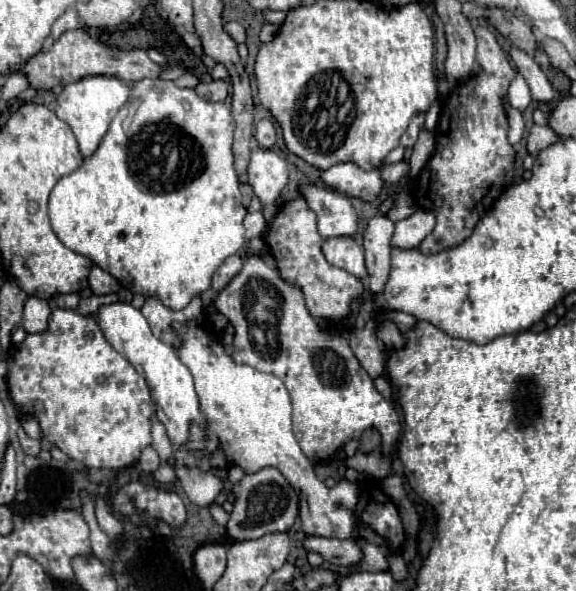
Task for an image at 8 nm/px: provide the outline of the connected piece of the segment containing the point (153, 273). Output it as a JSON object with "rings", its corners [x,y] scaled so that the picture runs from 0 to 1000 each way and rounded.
{"rings":[[[281,132],[240,135],[229,149],[229,162],[222,166],[222,176],[215,176],[215,183],[208,183],[208,190],[191,206],[191,217],[181,227],[170,254],[156,267],[146,267],[142,281],[132,291],[104,301],[97,315],[90,318],[87,342],[83,342],[83,365],[87,365],[94,396],[104,403],[111,416],[156,437],[177,457],[191,460],[229,497],[271,501],[299,525],[319,521],[337,501],[365,487],[365,474],[372,460],[378,457],[378,450],[396,433],[413,430],[427,409],[424,382],[420,382],[427,355],[420,349],[417,311],[413,311],[413,298],[410,298],[406,271],[403,271],[403,230],[406,230],[406,203],[403,203],[399,183],[389,173],[351,169],[333,149],[309,149],[299,135],[281,135]]]}

